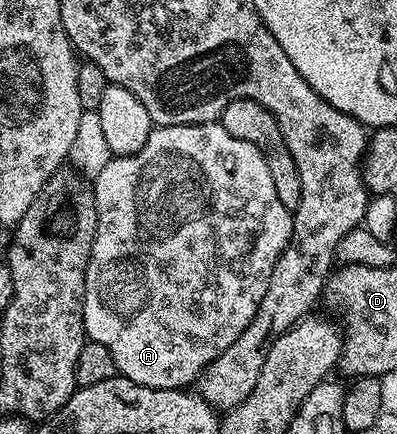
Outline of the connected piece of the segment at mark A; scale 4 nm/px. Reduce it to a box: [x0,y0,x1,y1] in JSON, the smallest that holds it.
[84,123,293,389]

